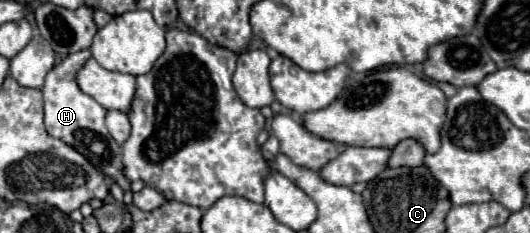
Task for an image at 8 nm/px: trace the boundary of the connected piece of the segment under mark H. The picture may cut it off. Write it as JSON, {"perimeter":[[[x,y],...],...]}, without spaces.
{"perimeter":[[[90,50],[74,52],[62,64],[52,68],[52,72],[48,72],[48,76],[46,76],[48,82],[42,88],[42,96],[44,96],[44,124],[46,124],[46,130],[48,130],[50,136],[54,136],[54,138],[66,142],[68,146],[72,146],[74,150],[78,150],[106,178],[110,178],[112,182],[116,182],[124,190],[128,190],[130,186],[128,186],[128,182],[124,180],[124,174],[122,174],[120,146],[110,136],[110,132],[108,132],[108,128],[104,124],[104,112],[106,110],[94,98],[86,96],[78,88],[78,84],[76,84],[76,72],[84,64],[84,60],[88,60],[88,58],[90,58]]]}

